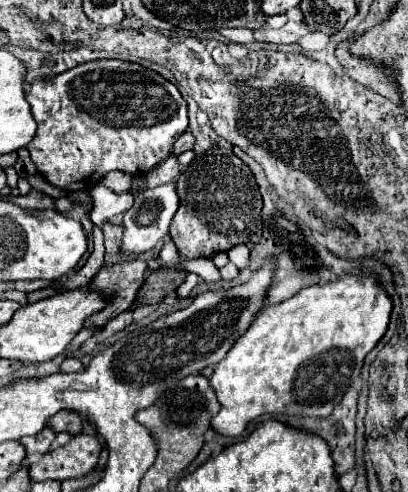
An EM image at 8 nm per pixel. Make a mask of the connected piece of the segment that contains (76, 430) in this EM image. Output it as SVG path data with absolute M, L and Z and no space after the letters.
M57 412L51 420L49 420L49 426L55 430L55 432L71 432L73 436L75 434L81 434L83 430L83 420L77 412Z

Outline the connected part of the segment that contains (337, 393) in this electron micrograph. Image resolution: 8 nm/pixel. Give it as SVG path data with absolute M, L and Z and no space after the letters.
M345 274L335 282L303 288L289 300L259 312L255 324L235 340L227 356L213 370L209 384L217 394L221 410L211 418L211 428L221 436L239 436L247 424L261 414L331 416L335 404L339 404L345 390L351 386L355 376L359 376L367 352L383 338L391 308L391 298L371 276L359 278L355 274Z

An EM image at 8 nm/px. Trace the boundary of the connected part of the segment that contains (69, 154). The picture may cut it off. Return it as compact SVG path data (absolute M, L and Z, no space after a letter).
M95 60L53 78L39 78L29 86L25 98L37 120L37 134L27 146L31 160L45 180L67 192L91 190L111 170L133 176L149 172L169 158L173 142L187 130L187 102L177 86L153 70L123 60Z

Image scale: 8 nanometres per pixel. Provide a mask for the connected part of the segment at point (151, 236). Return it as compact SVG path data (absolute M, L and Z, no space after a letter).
M163 184L157 188L151 188L143 192L139 198L135 198L135 204L123 214L123 240L121 240L121 252L123 254L141 254L151 248L155 248L167 234L171 220L179 208L179 196L175 192L175 184Z

